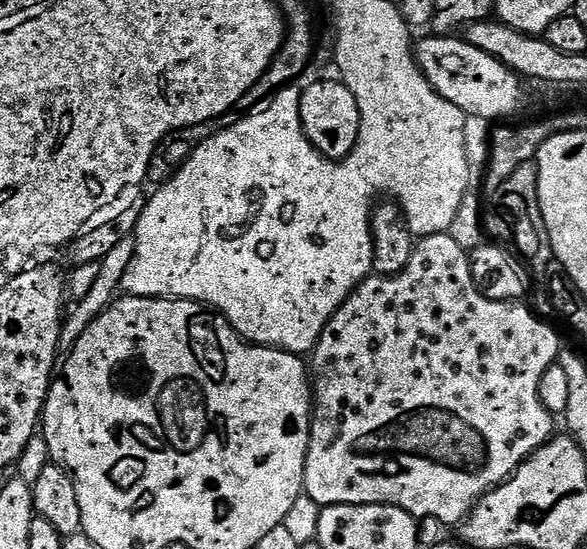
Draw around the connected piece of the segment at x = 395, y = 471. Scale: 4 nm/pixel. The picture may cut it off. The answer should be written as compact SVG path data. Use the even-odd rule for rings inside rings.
M447 233L418 238L411 253L411 261L407 261L407 269L403 269L403 273L399 273L398 275L373 275L370 278L364 279L357 289L349 294L345 304L333 314L331 321L323 329L316 347L311 352L311 358L313 358L313 363L311 359L311 394L314 405L309 425L309 448L307 449L307 461L305 462L304 494L308 495L312 501L317 502L320 508L334 507L340 503L389 503L392 507L403 509L418 521L434 519L437 523L454 523L454 525L464 523L467 516L473 512L473 506L486 493L494 491L499 484L505 482L528 455L534 455L544 443L548 443L555 435L555 431L553 431L555 419L554 416L550 415L539 397L539 381L543 381L543 373L547 373L547 369L558 362L563 350L563 344L561 344L561 339L557 336L555 328L548 327L543 320L536 319L527 308L521 306L525 305L522 305L520 302L504 303L503 301L491 301L487 297L483 297L483 293L479 293L479 289L471 277L469 255L459 245L455 245L455 241Z

